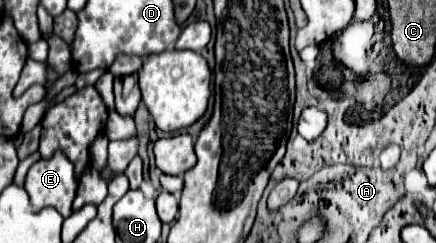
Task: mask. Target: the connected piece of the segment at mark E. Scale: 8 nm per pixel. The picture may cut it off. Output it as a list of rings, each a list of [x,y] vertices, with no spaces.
[[[57,149],[53,157],[39,159],[35,165],[31,165],[23,187],[35,211],[55,207],[63,217],[73,213],[71,205],[77,193],[77,179],[73,165],[61,149]]]

